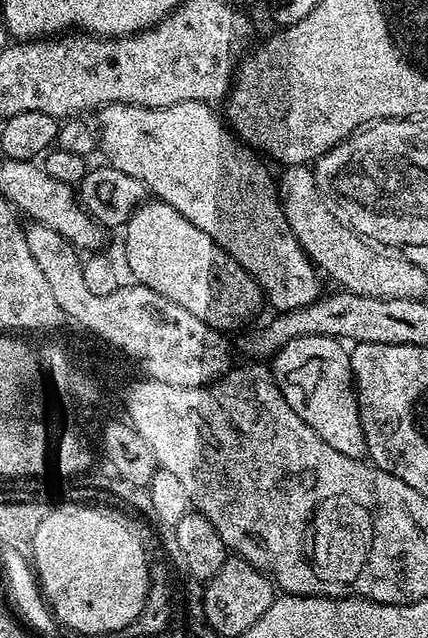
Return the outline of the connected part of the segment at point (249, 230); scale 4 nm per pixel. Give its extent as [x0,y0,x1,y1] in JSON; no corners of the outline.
[98,101,322,311]

